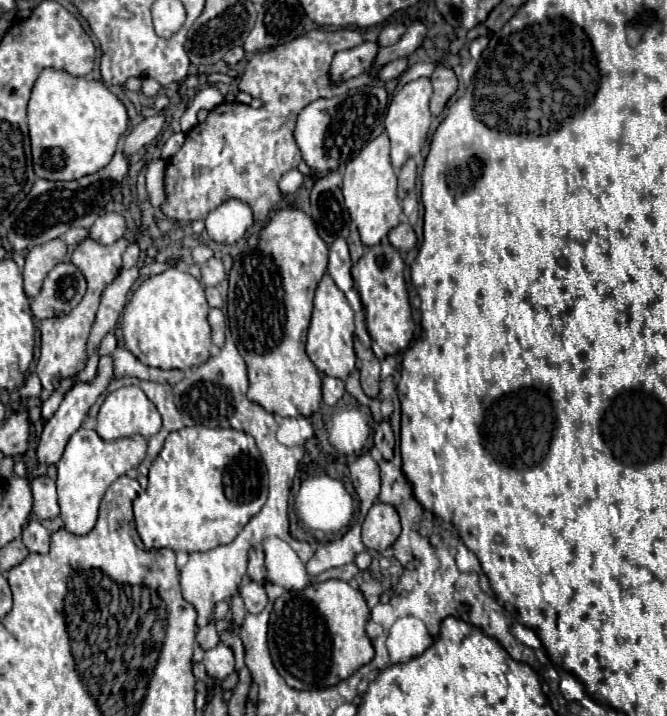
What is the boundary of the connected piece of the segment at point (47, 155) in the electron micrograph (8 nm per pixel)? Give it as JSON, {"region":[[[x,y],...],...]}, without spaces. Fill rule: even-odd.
{"region":[[[46,68],[34,82],[28,100],[28,128],[32,142],[34,172],[44,180],[76,180],[102,170],[114,156],[120,136],[128,128],[128,114],[124,104],[102,84],[88,78],[76,78],[62,70]]]}

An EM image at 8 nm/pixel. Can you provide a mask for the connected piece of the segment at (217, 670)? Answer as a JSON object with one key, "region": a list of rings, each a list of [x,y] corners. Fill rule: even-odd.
{"region":[[[218,642],[218,646],[206,650],[202,662],[206,666],[208,676],[216,680],[216,686],[220,686],[220,680],[224,680],[234,672],[234,652],[224,642]]]}

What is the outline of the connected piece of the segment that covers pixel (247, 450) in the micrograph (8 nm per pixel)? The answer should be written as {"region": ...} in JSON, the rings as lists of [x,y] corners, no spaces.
{"region":[[[190,426],[168,434],[162,452],[149,468],[148,486],[133,502],[134,522],[148,550],[172,548],[174,552],[206,552],[220,544],[230,544],[242,532],[246,522],[260,512],[266,496],[266,466],[250,434],[232,428]]]}

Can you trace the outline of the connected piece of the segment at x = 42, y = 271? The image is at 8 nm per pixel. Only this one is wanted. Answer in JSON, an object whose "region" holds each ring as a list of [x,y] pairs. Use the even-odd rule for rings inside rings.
{"region":[[[60,238],[40,244],[40,246],[34,246],[28,252],[26,264],[24,264],[24,292],[30,298],[34,298],[40,292],[46,274],[58,262],[62,262],[64,256],[66,256],[66,244]]]}

